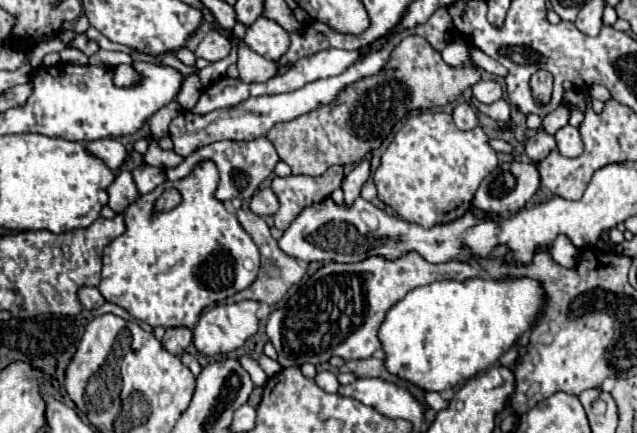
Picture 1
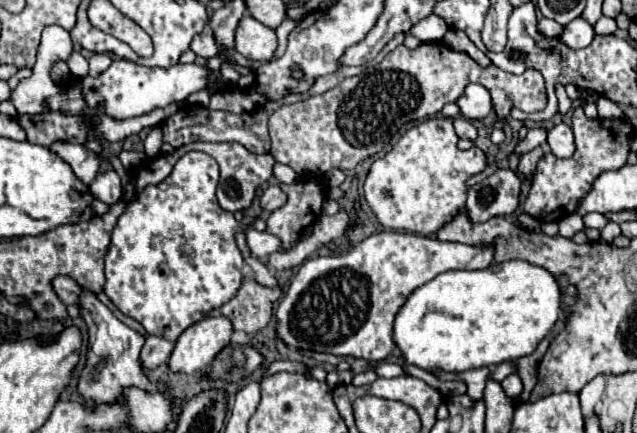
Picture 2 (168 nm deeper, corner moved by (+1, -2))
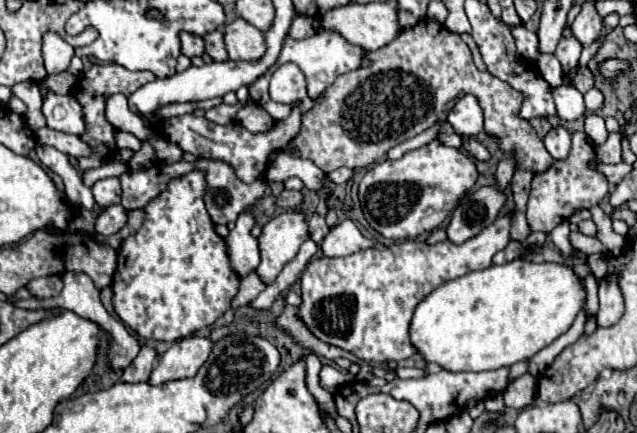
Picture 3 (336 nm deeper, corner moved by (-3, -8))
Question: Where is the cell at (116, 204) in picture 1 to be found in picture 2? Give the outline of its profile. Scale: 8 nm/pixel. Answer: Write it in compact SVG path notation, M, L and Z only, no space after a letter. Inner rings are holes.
M113 169L99 173L95 177L95 181L89 185L89 189L91 189L93 197L97 197L99 201L103 201L107 205L113 205L121 199L121 179Z

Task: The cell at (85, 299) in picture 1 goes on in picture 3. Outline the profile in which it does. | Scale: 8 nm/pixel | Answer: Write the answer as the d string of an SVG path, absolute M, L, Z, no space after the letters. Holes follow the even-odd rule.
M41 277L41 279L29 281L27 287L29 287L29 291L31 291L35 297L49 299L49 297L57 297L57 295L61 293L63 279L61 279L61 277Z

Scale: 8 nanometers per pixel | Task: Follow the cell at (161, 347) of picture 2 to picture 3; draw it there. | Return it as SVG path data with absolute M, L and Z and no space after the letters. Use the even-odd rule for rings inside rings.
M143 345L139 355L133 359L133 363L123 371L121 381L125 383L141 383L149 381L149 375L153 371L153 365L157 361L157 351L151 345Z

